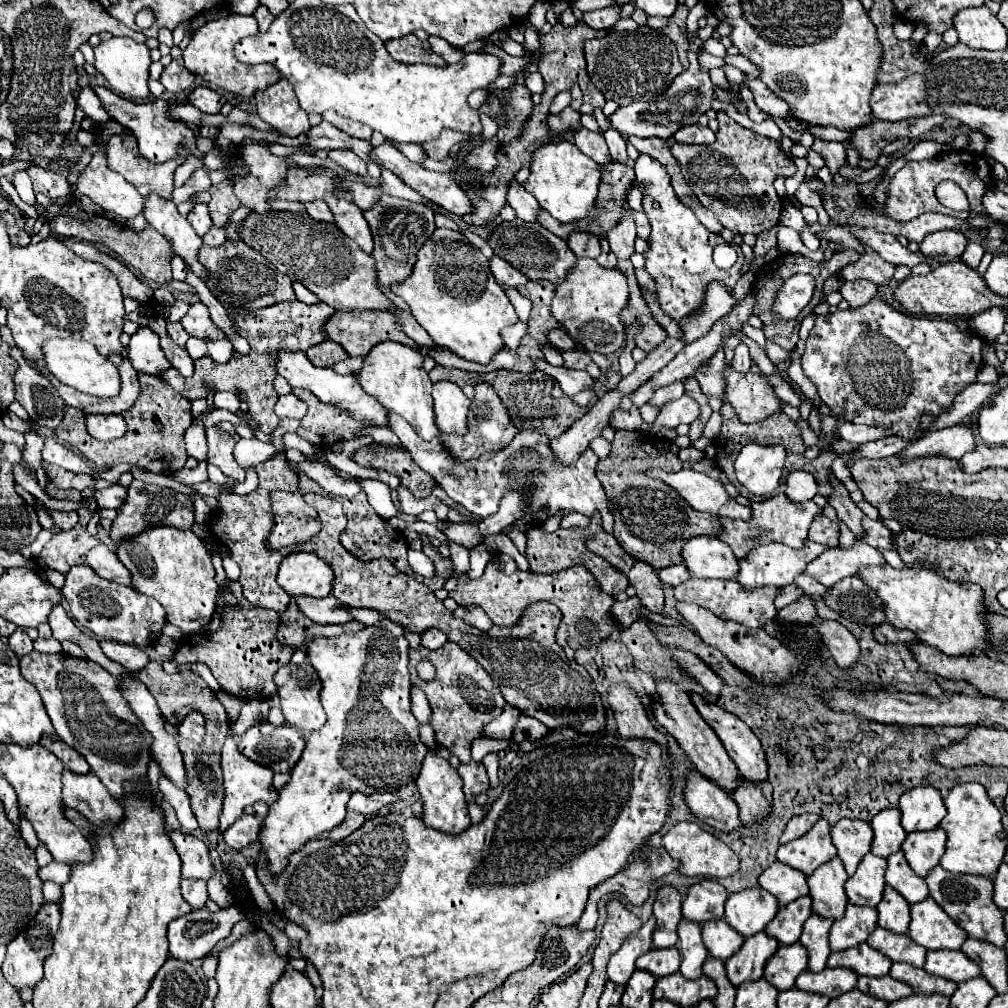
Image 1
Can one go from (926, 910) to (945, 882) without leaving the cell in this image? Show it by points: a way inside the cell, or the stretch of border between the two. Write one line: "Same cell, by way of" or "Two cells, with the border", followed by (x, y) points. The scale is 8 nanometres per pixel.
Two cells, with the border (929, 896), (932, 896), (932, 899), (936, 901), (936, 903), (956, 922), (956, 925), (961, 926), (961, 928), (968, 934), (969, 938)

